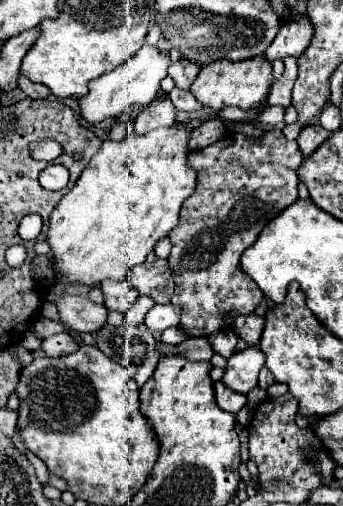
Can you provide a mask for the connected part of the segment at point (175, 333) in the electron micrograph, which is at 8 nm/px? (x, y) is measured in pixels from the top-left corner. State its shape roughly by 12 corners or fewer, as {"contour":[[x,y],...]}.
{"contour":[[179,326],[161,332],[161,342],[181,344],[185,332]]}

